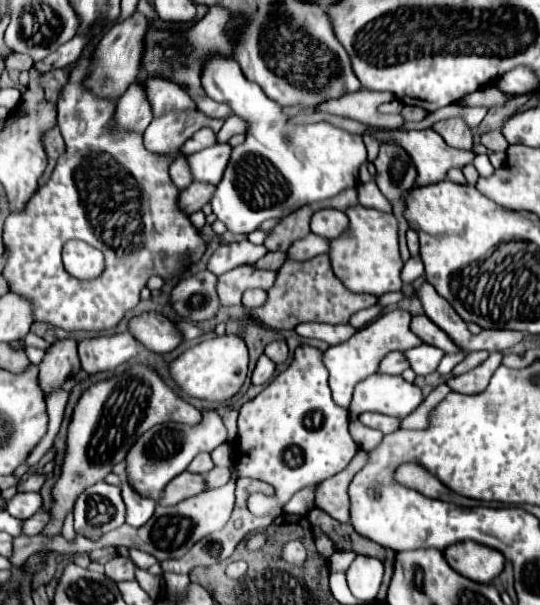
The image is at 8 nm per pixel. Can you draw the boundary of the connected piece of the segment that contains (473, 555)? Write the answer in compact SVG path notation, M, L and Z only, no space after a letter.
M463 540L459 544L447 546L443 556L455 572L463 574L465 578L473 578L475 582L495 580L505 564L501 552L473 540Z

